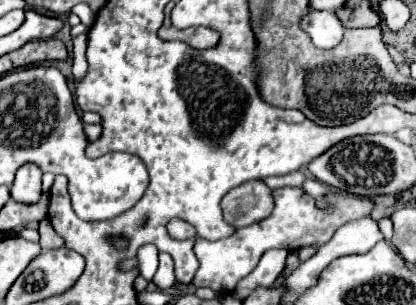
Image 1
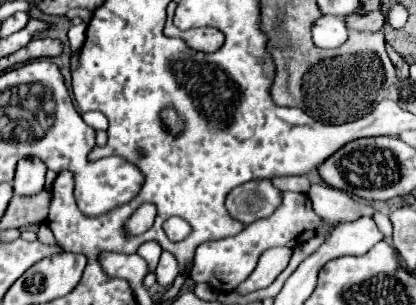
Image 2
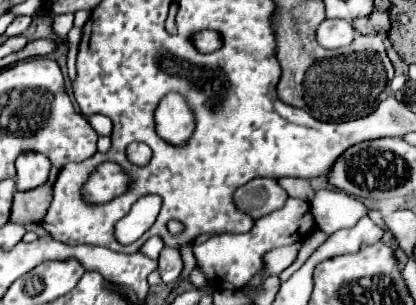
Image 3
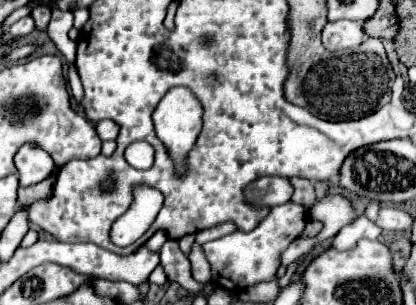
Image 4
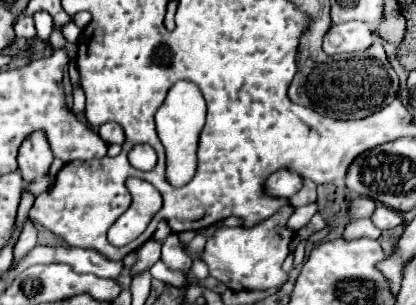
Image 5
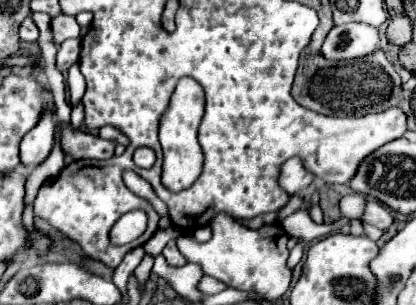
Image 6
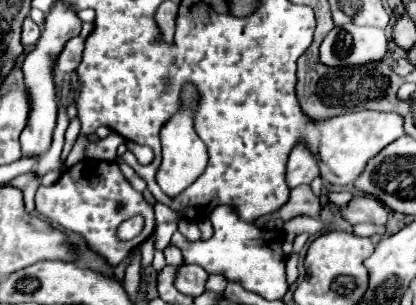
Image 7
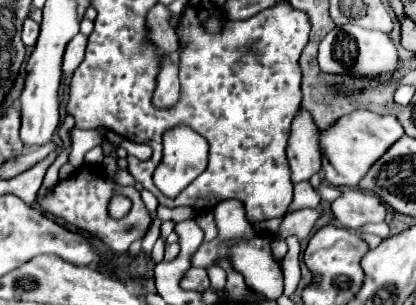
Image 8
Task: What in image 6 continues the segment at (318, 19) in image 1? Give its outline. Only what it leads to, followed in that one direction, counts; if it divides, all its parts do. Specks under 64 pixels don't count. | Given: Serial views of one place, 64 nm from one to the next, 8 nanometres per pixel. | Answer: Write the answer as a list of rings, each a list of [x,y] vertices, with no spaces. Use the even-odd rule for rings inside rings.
[[[368,24],[334,26],[322,44],[326,60],[354,60],[380,50],[380,30]]]

